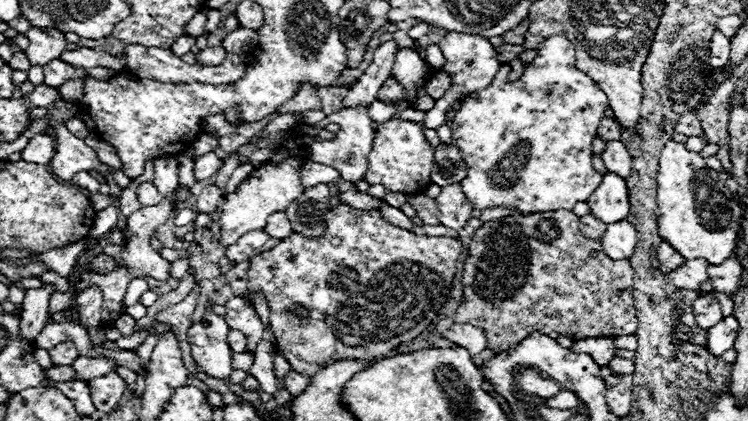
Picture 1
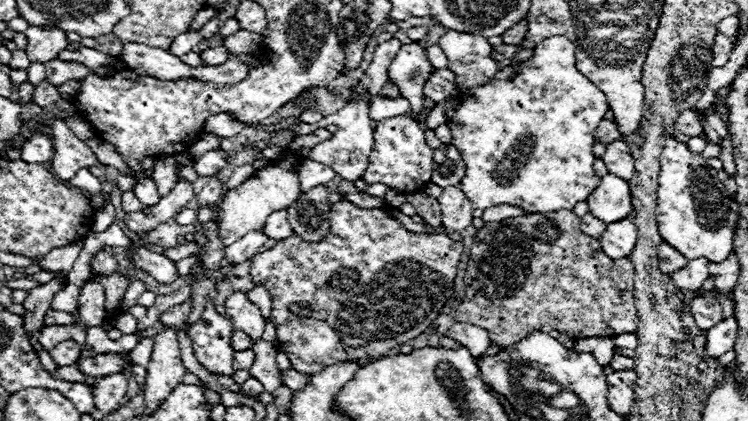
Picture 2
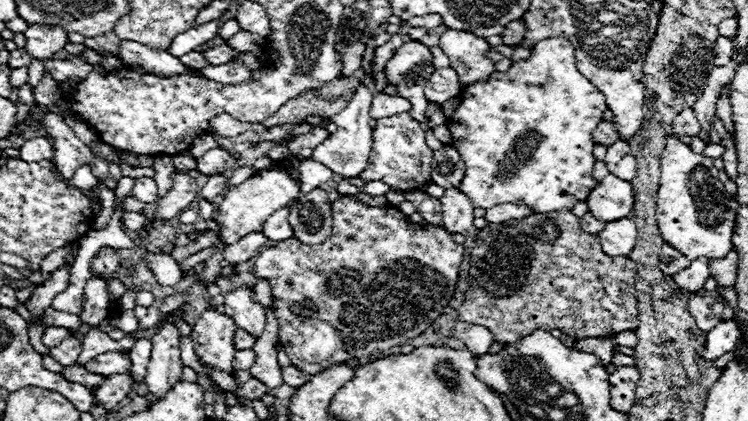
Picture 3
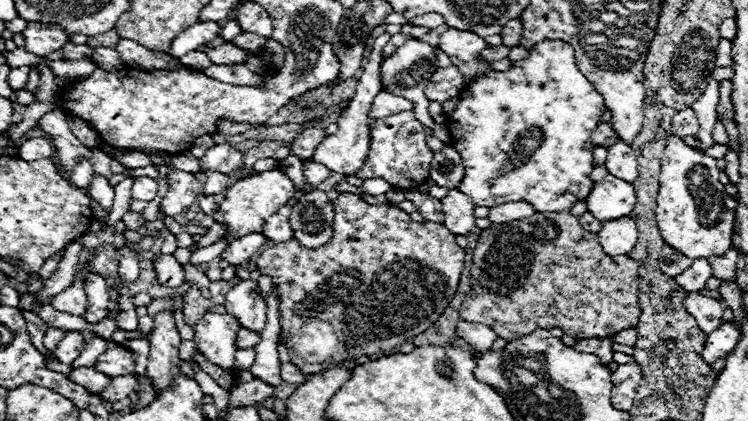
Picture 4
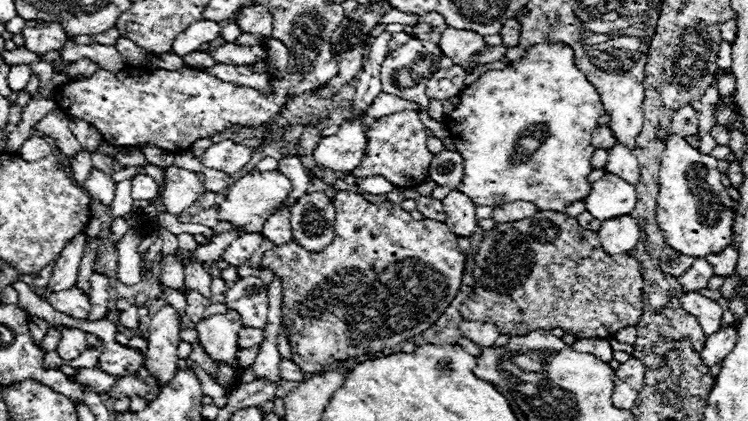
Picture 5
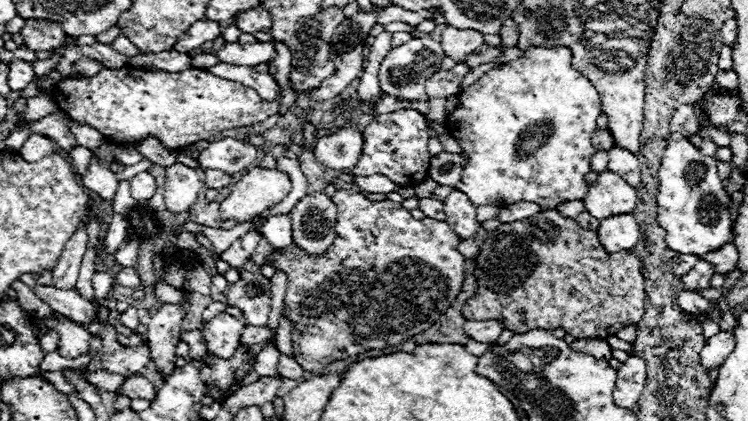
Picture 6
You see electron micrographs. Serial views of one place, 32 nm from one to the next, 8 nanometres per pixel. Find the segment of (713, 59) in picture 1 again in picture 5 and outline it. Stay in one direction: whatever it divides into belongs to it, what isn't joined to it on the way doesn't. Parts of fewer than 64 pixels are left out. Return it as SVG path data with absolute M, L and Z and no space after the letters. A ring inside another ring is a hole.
M720 42L720 50L718 50L718 68L730 68L732 66L732 58L730 58L730 44L728 42Z

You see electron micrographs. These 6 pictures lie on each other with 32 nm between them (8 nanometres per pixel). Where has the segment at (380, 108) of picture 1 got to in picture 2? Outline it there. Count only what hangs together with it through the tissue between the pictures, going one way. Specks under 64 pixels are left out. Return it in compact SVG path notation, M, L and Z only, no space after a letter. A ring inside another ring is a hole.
M374 96L374 98L372 98L372 104L370 104L370 118L372 118L374 122L380 122L380 120L386 120L386 118L404 114L404 112L408 112L408 110L410 110L410 102L408 102L406 98L388 100L388 98Z

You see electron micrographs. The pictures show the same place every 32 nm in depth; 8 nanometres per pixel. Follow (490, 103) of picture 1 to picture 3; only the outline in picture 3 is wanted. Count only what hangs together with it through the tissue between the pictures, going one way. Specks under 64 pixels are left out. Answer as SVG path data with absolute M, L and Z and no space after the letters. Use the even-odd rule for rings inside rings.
M546 38L542 42L538 42L532 50L532 56L528 60L520 60L514 62L506 72L494 72L490 76L490 80L486 82L478 82L474 86L468 86L462 94L460 94L460 104L454 110L454 116L448 120L448 128L452 132L452 146L458 148L464 166L466 166L466 174L462 184L458 186L462 192L466 192L466 196L470 196L472 204L476 208L492 208L496 204L524 204L534 212L558 212L558 210L572 210L572 206L576 202L586 200L586 196L594 190L594 184L598 184L598 180L592 176L592 164L594 164L594 156L592 156L592 148L594 148L594 140L592 140L592 132L596 130L596 126L602 122L602 114L608 110L606 106L606 98L604 94L590 82L586 80L578 70L576 70L576 58L574 58L574 46L566 40L566 38Z

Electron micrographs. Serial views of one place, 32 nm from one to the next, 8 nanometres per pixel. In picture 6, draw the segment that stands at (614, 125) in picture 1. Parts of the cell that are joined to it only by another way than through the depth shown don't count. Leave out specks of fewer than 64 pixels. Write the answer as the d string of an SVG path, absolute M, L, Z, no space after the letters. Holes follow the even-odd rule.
M598 128L596 134L592 136L592 146L596 150L610 150L614 146L614 138L608 128Z

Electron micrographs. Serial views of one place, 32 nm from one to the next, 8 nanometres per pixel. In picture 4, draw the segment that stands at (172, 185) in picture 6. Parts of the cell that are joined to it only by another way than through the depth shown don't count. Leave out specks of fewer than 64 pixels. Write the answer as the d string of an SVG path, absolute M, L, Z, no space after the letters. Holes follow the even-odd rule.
M176 168L170 172L168 180L170 180L170 188L160 202L160 214L180 216L198 198L202 186L190 172L176 170Z

